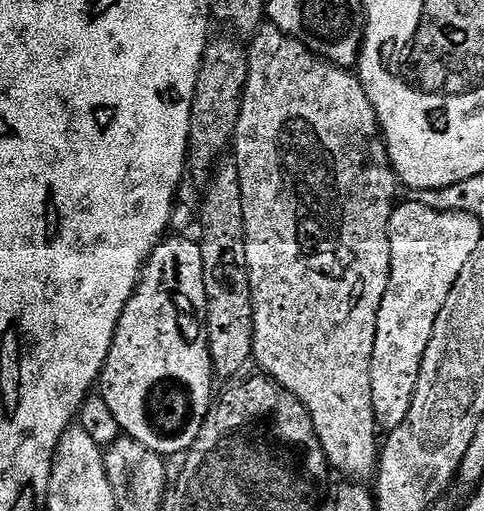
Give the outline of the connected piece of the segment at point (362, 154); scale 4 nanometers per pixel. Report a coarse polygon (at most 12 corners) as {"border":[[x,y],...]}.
{"border":[[246,48],[253,359],[377,471],[397,180],[350,70]]}

